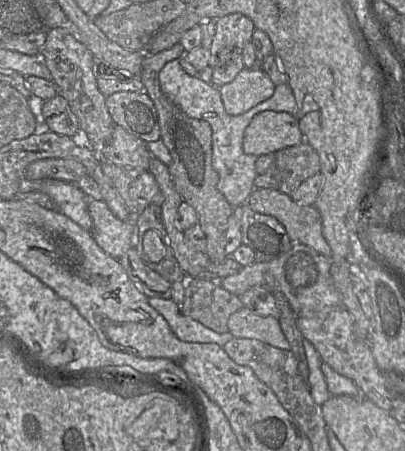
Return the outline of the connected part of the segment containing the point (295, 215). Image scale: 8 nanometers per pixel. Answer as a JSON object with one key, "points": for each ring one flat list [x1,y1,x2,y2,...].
{"points":[[269,188,254,189,246,203,253,211,270,215,278,219,284,225,288,235,294,243,308,245,331,259,332,250,323,235,322,218,314,205,298,204,291,196]]}

